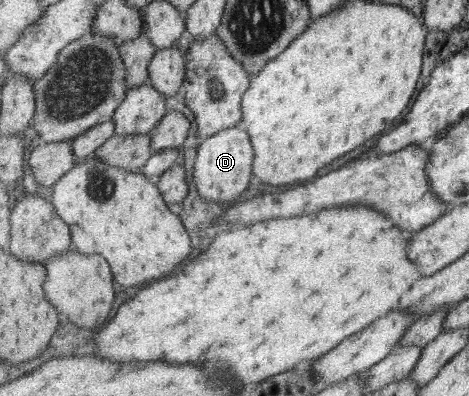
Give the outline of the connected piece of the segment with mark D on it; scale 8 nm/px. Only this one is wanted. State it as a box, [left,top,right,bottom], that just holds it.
[194,125,255,200]

